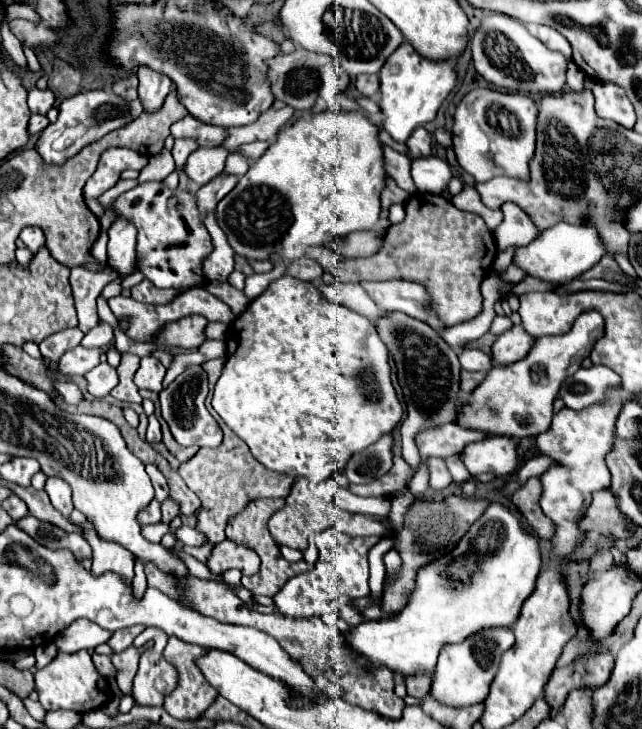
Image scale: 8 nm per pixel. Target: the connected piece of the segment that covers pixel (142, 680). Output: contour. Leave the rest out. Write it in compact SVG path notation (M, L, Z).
M147 628L145 634L145 638L151 638L155 644L141 656L131 696L137 706L163 706L165 696L177 686L179 674L173 664L163 658L167 634L159 632L159 628Z

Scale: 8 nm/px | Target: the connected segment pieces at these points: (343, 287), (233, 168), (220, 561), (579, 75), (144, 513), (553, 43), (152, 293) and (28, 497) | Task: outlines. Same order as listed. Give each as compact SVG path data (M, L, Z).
M319 282L319 290L329 298L335 300L337 304L345 304L347 308L351 308L353 312L359 312L361 316L369 318L371 322L387 316L385 310L381 310L369 296L367 292L361 288L361 284L343 284L343 282L335 282L331 286Z
M229 154L229 156L227 156L227 164L225 164L225 172L227 172L227 174L243 176L247 170L249 170L249 162L243 160L241 154Z
M223 540L221 544L217 544L211 550L211 556L205 560L205 566L209 568L209 572L221 576L223 572L237 568L241 570L243 576L253 576L259 568L259 558L255 552L231 542L231 540Z
M571 61L567 69L566 86L574 91L582 91L584 88L583 80L585 79L585 76L585 73Z
M151 500L151 502L139 512L137 520L139 520L141 524L155 524L155 522L159 522L159 516L161 516L159 502L157 502L157 500Z
M539 26L537 28L537 38L551 50L557 50L557 52L563 52L567 58L571 58L571 46L567 42L565 36L561 36L557 30L549 28L549 26Z
M141 280L139 284L131 288L131 298L135 298L137 302L145 302L145 304L165 304L173 300L175 296L177 296L175 292L159 292L155 286L149 284L149 280Z
M7 484L7 486L13 490L13 494L17 494L21 500L27 502L29 514L35 516L37 520L55 524L57 528L61 528L61 530L65 530L65 532L69 532L69 534L71 534L71 532L81 534L81 526L69 522L67 518L59 516L59 512L55 512L55 508L51 506L49 496L47 496L45 490L35 490L35 488L31 488L31 486L29 486L29 488L19 488L19 486L13 486L13 484Z

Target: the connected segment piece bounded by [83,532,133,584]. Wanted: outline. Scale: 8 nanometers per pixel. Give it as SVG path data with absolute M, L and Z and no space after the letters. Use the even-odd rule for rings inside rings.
M85 532L83 536L89 540L89 544L93 548L93 570L97 574L107 572L107 570L115 570L115 572L121 572L125 576L127 584L132 583L133 558L131 558L129 550L125 550L119 544L99 540L93 532Z

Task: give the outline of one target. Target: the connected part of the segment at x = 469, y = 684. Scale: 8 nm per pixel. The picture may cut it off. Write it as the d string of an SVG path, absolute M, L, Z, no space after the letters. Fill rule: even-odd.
M489 628L487 632L479 632L479 636L467 638L463 644L447 644L435 666L429 696L451 708L465 708L483 702L483 696L487 696L489 692L491 680L495 678L499 658L513 646L513 642L515 636L511 628Z

